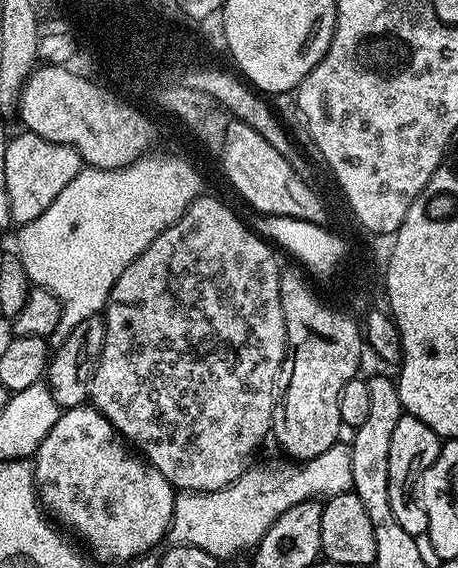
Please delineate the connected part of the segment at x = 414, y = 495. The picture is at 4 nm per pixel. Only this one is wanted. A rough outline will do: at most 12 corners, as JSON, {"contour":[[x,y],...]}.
{"contour":[[403,415],[388,446],[396,523],[423,536],[422,480],[442,446],[428,423]]}

